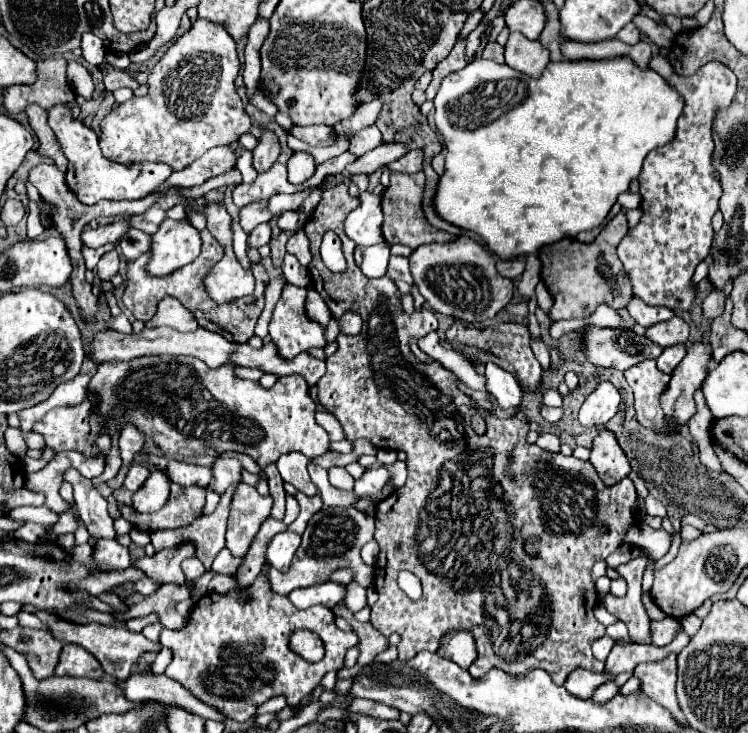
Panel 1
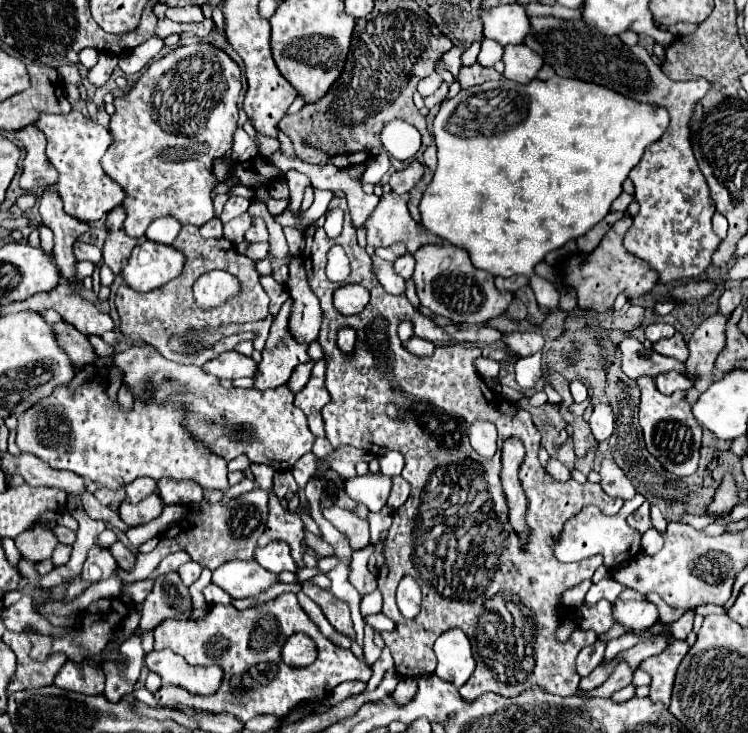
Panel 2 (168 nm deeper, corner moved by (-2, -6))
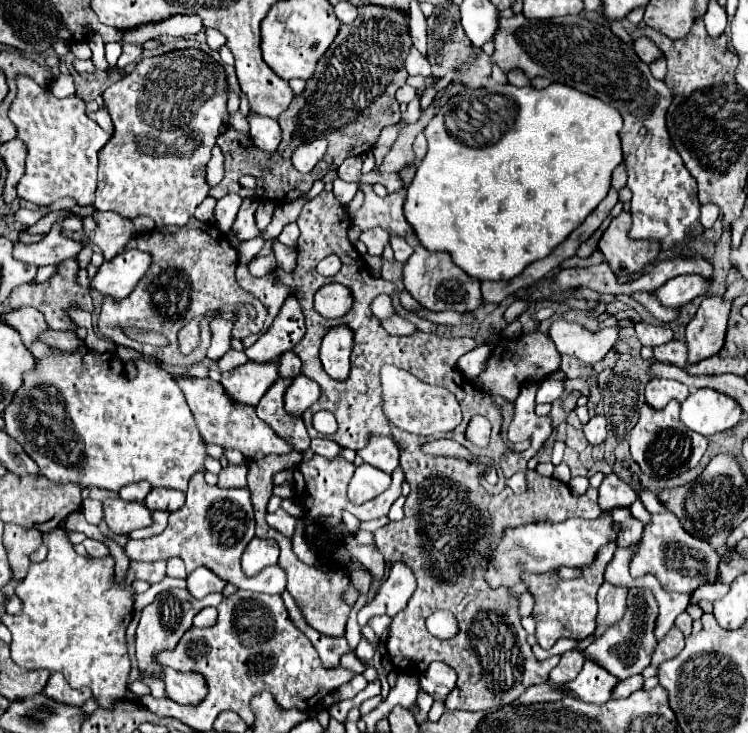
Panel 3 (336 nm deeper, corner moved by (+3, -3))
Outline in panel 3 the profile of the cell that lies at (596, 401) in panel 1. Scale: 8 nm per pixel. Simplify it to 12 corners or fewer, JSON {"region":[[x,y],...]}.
{"region":[[594,415],[584,425],[590,445],[606,439],[606,419]]}

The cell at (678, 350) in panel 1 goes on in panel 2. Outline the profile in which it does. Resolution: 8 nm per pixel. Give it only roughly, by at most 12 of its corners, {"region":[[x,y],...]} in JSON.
{"region":[[677,370],[659,374],[655,384],[663,394],[689,390],[691,380]]}

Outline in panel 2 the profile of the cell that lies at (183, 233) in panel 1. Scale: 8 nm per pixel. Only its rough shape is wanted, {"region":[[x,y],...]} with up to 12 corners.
{"region":[[143,240],[121,276],[149,292],[183,272],[175,246]]}

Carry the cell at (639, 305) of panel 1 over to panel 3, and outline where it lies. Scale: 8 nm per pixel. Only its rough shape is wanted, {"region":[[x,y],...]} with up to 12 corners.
{"region":[[636,325],[642,345],[658,347],[672,341],[672,331],[660,325]]}

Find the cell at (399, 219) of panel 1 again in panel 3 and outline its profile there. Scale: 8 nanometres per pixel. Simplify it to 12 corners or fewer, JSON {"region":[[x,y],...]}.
{"region":[[358,183],[364,203],[352,215],[362,231],[382,227],[394,235],[414,237],[402,211],[404,199],[382,199]]}

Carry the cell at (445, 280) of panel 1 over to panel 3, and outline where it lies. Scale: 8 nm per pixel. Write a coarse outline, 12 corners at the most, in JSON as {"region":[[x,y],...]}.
{"region":[[416,247],[404,263],[408,293],[430,311],[482,305],[480,281],[450,255]]}

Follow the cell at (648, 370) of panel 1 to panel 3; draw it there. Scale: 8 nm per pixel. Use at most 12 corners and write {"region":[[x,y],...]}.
{"region":[[680,403],[640,409],[630,453],[642,473],[696,467],[706,437],[682,427]]}

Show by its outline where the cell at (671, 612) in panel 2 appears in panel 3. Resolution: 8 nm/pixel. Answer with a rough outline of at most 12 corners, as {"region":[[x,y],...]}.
{"region":[[717,582],[696,589],[690,604],[705,599],[714,601],[724,597],[729,584]]}

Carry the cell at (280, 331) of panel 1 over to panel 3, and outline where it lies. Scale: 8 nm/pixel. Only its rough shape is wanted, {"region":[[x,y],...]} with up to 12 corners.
{"region":[[248,361],[222,373],[234,403],[254,407],[278,379],[278,363]]}

